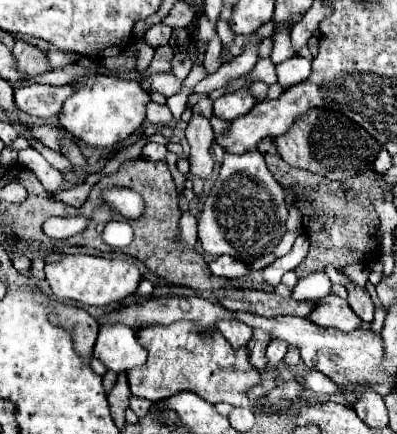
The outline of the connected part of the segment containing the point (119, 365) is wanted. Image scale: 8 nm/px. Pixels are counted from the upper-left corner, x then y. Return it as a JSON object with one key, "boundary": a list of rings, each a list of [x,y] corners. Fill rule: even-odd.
{"boundary":[[[100,325],[98,341],[94,345],[94,355],[116,373],[128,371],[130,367],[142,365],[146,361],[146,349],[138,343],[132,327],[126,325]]]}

